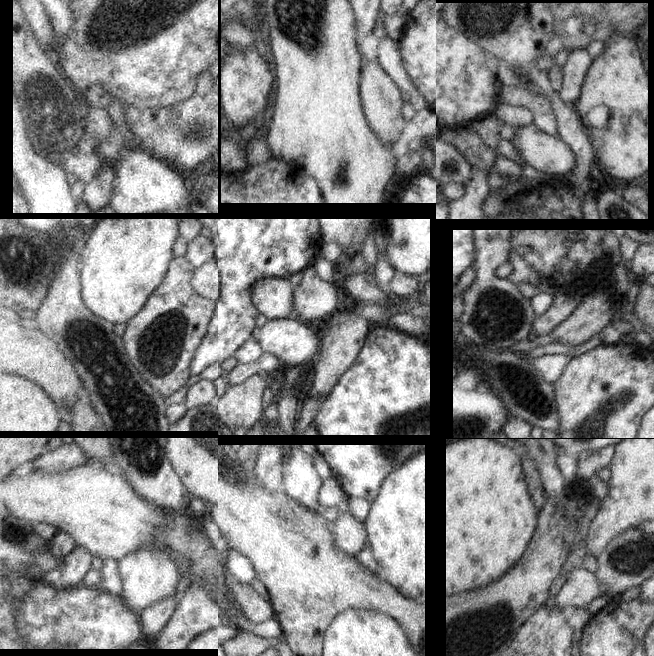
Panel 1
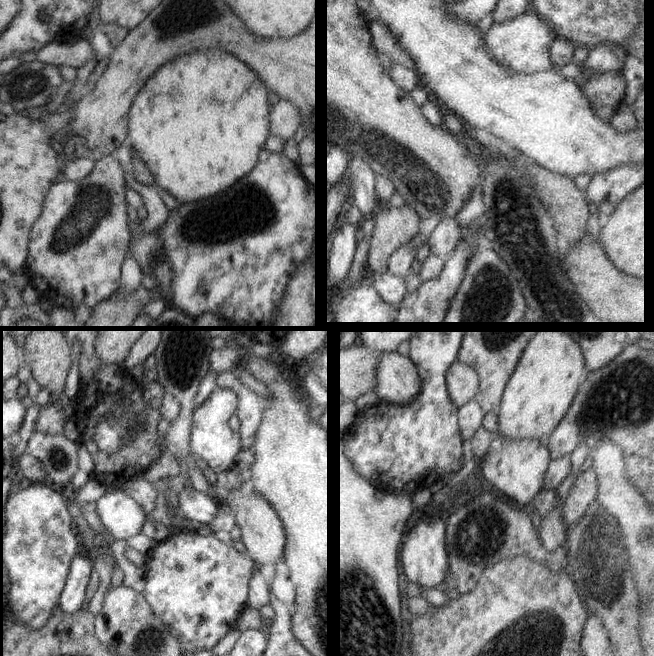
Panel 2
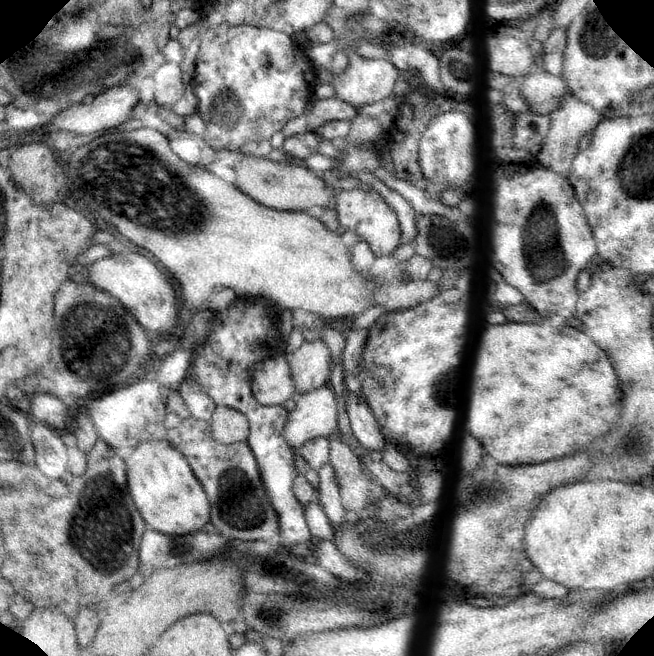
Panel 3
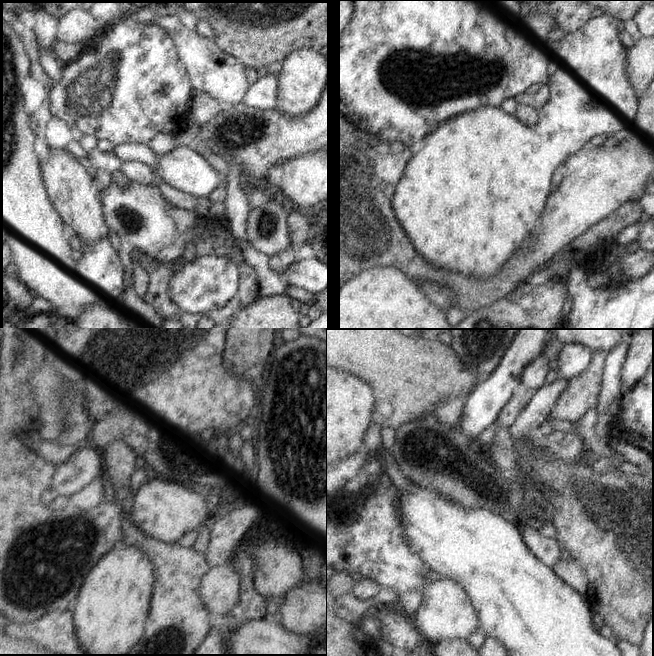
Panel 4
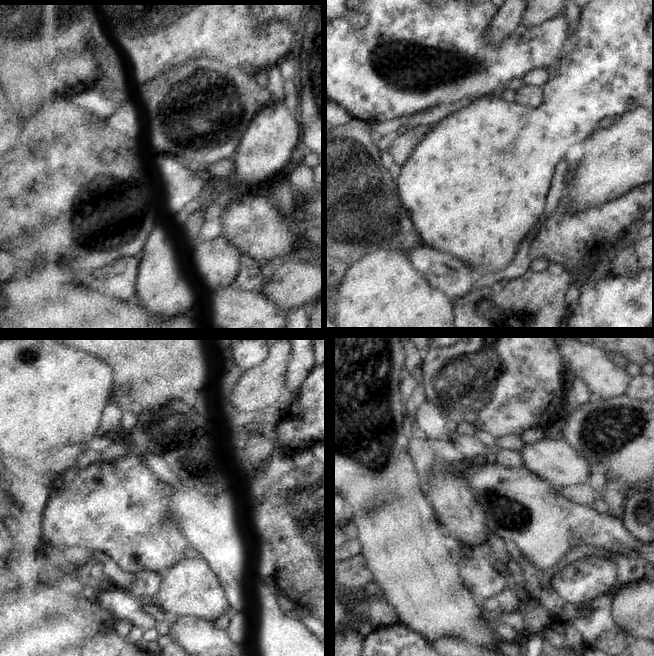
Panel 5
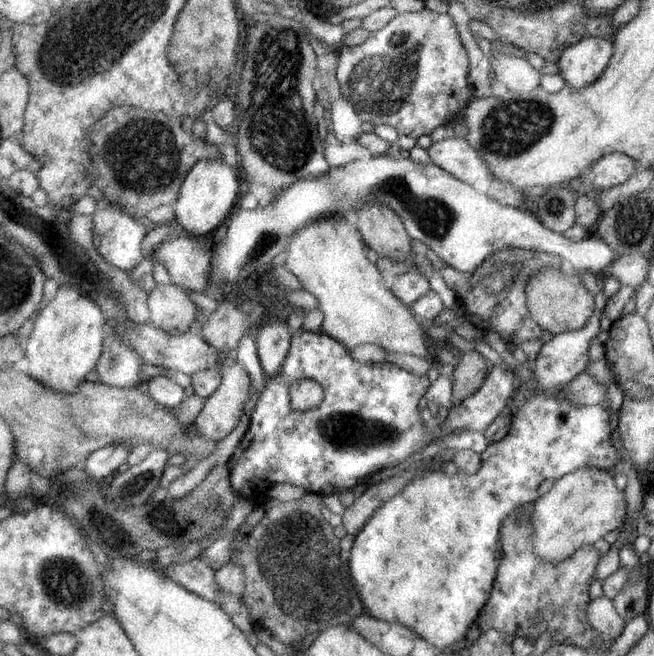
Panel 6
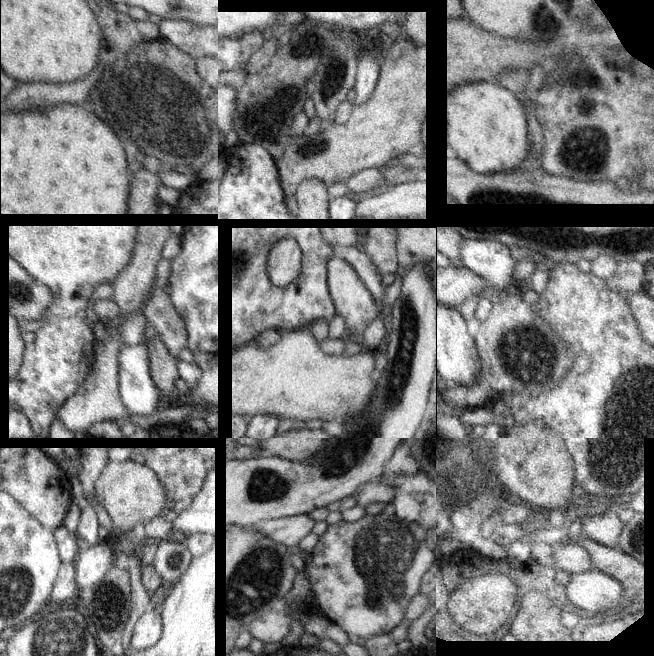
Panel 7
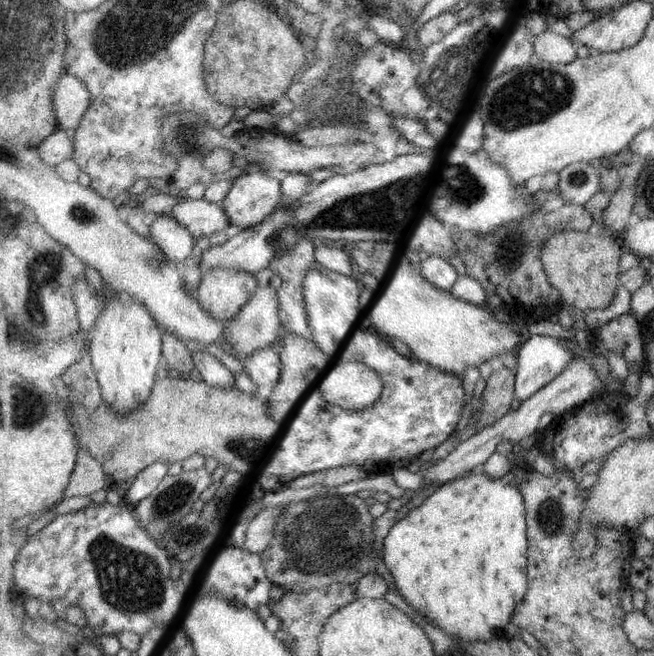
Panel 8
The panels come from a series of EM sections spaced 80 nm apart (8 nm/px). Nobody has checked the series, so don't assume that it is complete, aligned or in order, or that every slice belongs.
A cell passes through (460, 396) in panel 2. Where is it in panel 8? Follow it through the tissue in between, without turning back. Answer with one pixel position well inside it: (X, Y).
(223, 293)

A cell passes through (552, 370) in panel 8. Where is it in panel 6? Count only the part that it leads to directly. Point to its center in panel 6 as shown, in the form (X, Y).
(371, 420)

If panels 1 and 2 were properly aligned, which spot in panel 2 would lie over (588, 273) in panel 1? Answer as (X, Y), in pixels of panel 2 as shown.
(105, 402)

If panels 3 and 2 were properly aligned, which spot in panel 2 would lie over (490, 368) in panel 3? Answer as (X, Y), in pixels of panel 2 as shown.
(206, 167)

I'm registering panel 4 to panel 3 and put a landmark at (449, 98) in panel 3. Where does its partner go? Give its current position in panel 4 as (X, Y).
(243, 243)

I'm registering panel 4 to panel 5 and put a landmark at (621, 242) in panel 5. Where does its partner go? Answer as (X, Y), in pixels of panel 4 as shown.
(618, 256)

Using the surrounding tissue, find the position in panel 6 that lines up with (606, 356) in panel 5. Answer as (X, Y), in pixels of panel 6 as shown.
(512, 53)

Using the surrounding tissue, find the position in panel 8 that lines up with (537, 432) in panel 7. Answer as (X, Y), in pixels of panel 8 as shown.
(225, 84)

